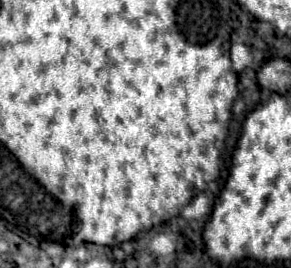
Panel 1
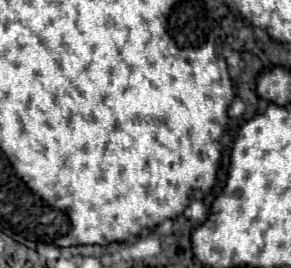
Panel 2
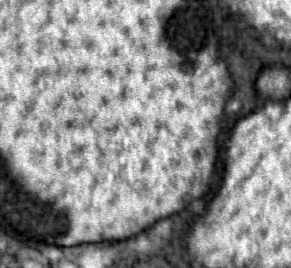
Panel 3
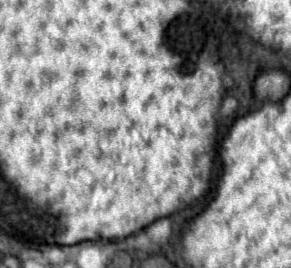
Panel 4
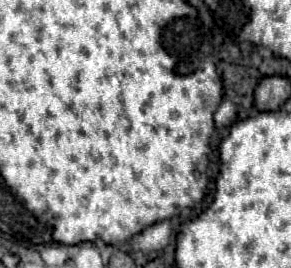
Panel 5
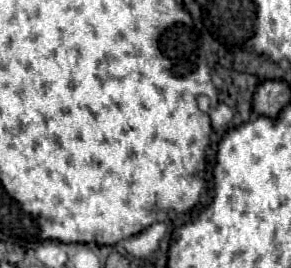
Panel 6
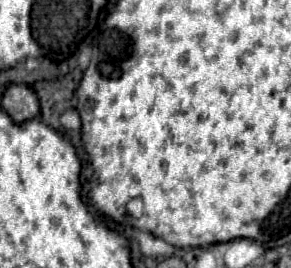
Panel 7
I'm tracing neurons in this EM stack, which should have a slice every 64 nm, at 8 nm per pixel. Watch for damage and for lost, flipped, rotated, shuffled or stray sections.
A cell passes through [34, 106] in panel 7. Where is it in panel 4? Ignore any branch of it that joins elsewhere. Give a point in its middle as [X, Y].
[271, 86]

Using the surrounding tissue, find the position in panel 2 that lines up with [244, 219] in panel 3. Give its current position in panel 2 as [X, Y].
[243, 220]

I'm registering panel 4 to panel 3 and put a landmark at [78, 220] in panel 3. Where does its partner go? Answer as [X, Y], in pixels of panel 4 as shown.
[78, 219]

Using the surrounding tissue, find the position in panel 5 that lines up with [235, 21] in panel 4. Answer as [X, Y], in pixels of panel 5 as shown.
[235, 19]

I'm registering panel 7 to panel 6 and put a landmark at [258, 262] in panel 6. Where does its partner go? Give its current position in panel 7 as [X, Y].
[32, 262]

